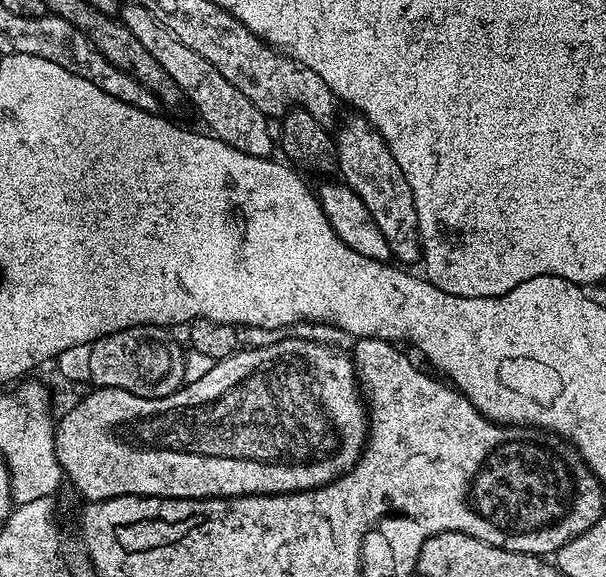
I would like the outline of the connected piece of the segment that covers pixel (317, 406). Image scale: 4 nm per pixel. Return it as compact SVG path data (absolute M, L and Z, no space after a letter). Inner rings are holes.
M276 338L263 348L248 346L243 350L237 350L225 360L215 361L205 376L200 376L197 380L189 379L178 391L166 398L146 398L117 388L93 387L92 392L85 394L84 404L74 405L61 420L60 418L58 420L59 461L66 470L67 483L76 484L77 490L84 492L83 499L88 502L109 500L118 494L161 496L183 500L209 500L215 496L269 496L279 492L301 492L326 486L338 477L344 476L357 464L368 442L370 413L353 362L351 355L341 356L338 349L331 348L328 344L319 344L316 340Z

